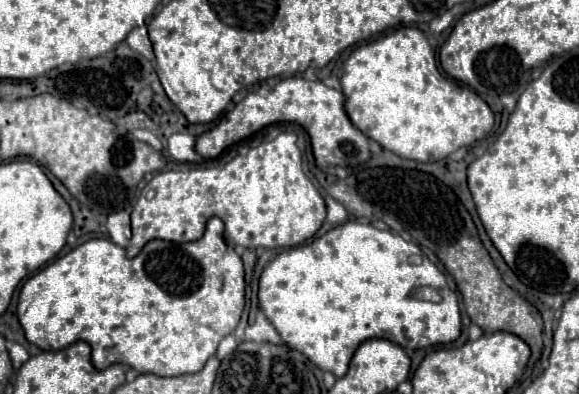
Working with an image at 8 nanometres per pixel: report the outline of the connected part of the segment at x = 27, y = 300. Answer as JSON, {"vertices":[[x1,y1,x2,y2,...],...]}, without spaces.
{"vertices":[[211,217,207,221,207,231,201,239,197,241,191,241,191,243,171,243,171,241,161,241,161,239,153,239,149,241,143,251,135,257,135,259,127,259,125,257,125,249,115,245,113,241,109,239,91,239,83,245,79,245,77,249,73,249,71,253,67,253,65,257,53,261,51,265,43,267,39,273,35,273,33,277,29,277,25,281,25,285,21,287,21,293,19,293,19,305,17,305,17,317,19,317,19,323,25,331,25,337,29,343,35,343,37,347,41,347,43,351,61,351,69,345,73,345,75,341,87,341,93,349,93,365,97,369,105,369,113,363,121,363,121,365,127,365,127,367,133,367,137,373,153,373,153,375,159,375,159,377,169,377,169,375,185,375,185,373,197,373,203,369,205,361,215,355,217,347,219,347,219,341,233,333,239,319,241,319,241,313,243,313,243,307,245,307,245,279,243,279,243,261,241,257,235,253,235,249,225,241,225,237,221,235,223,233,223,221,219,217]]}

